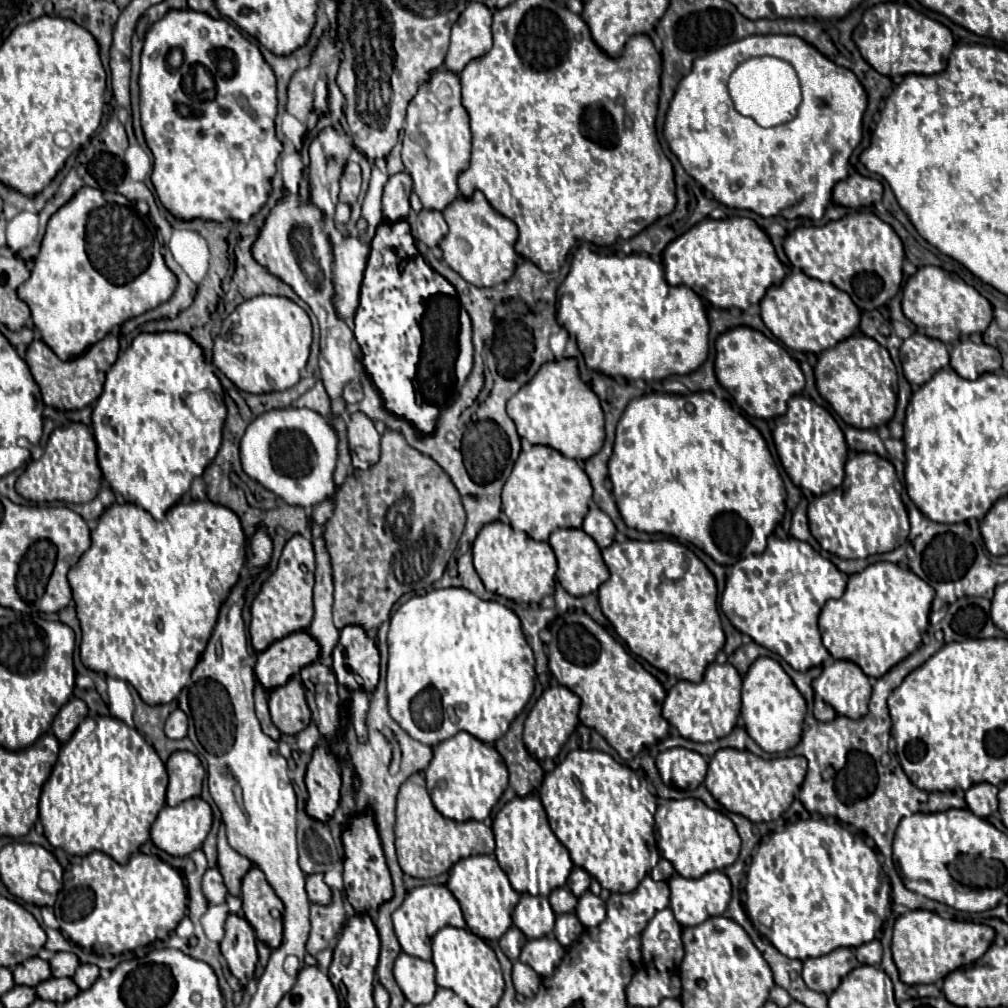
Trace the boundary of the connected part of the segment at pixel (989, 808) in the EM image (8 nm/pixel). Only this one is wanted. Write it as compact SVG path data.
M981 782L965 792L967 808L979 818L987 818L997 810L997 788L993 784Z

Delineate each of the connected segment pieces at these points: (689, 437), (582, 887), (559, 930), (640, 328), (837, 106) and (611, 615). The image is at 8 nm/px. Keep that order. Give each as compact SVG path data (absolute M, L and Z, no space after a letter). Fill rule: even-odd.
M651 392L651 394L645 394L645 396L633 398L627 404L627 410L623 412L623 416L621 416L621 420L617 424L615 446L613 446L613 454L609 458L609 480L613 484L615 504L617 504L623 520L625 520L625 524L629 528L635 528L639 532L649 532L649 534L659 532L659 534L673 536L675 540L681 540L681 542L691 542L697 548L701 548L703 552L707 552L721 566L733 566L735 562L739 562L739 558L745 558L745 556L751 556L751 554L761 554L767 547L767 538L771 536L771 532L783 520L783 514L785 514L787 492L785 492L781 474L777 470L777 464L775 464L775 460L773 460L761 432L753 424L749 424L739 412L735 412L727 404L727 400L717 398L711 392L693 392L693 394L687 394L687 396ZM687 402L695 404L693 412L685 410Z
M575 866L575 868L573 868L573 872L571 872L571 876L569 876L569 882L567 882L567 886L571 888L571 892L573 892L575 896L581 896L583 892L587 892L587 888L589 888L589 882L591 882L591 876L589 876L589 872L587 872L585 868L579 868L579 866Z
M573 912L571 914L559 914L555 918L555 930L553 932L555 932L555 938L559 938L561 946L569 946L583 932L583 924L579 922L579 918Z
M581 246L573 256L571 270L558 292L557 321L577 338L579 350L591 370L631 380L663 380L675 374L689 374L707 360L709 320L703 300L687 286L671 286L665 280L663 266L651 256L601 256L587 246Z
M793 34L747 36L747 38L743 38L743 40L737 40L737 42L733 42L733 44L723 46L723 48L719 48L719 50L713 50L713 52L709 52L709 54L705 54L705 56L701 56L701 58L697 58L697 60L693 62L691 72L679 82L679 86L677 86L677 90L675 90L675 96L673 96L671 104L669 104L669 114L667 114L667 118L665 118L665 138L667 138L667 142L669 142L671 152L679 158L681 166L685 168L685 172L691 174L705 190L709 190L709 192L715 196L715 200L719 200L721 204L725 204L725 206L729 206L729 208L753 210L753 212L757 212L759 216L769 218L769 216L777 216L777 214L781 214L783 210L793 208L793 206L801 204L803 200L807 200L813 208L821 208L821 214L823 214L825 206L827 206L829 200L831 200L831 190L833 190L833 186L835 186L839 180L847 178L849 158L851 158L853 150L859 146L859 142L861 142L861 138L863 138L861 132L863 132L863 114L865 114L865 108L867 108L867 92L863 90L863 86L861 86L861 82L855 78L855 74L853 74L851 70L847 70L847 68L837 66L835 62L831 62L825 54L821 54L815 46L809 46L809 42L805 42L803 38L793 36ZM737 52L741 54L741 60L751 58L751 56L777 56L777 58L787 60L791 66L795 66L795 70L797 70L797 74L799 74L801 90L803 90L803 102L801 102L801 106L799 106L799 114L795 116L795 120L791 120L791 122L787 122L787 124L783 124L783 126L775 126L775 128L761 128L753 118L741 116L741 114L733 108L733 102L731 102L731 98L729 98L729 94L727 94L727 78L731 76L731 72L733 72L735 66L737 66Z
M625 540L603 548L603 562L611 578L599 588L599 604L615 632L625 640L629 650L651 666L673 674L679 680L701 682L705 668L716 662L717 652L725 644L725 634L719 620L717 586L707 566L685 544L675 540Z

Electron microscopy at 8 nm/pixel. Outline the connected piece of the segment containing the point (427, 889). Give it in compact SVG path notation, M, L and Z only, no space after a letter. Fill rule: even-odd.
M425 884L407 892L405 902L399 906L397 912L393 912L393 926L395 926L395 934L399 938L403 952L407 952L409 956L417 956L421 960L431 960L433 934L441 930L443 926L465 928L465 918L463 918L459 902L455 900L455 896L451 894L447 886Z

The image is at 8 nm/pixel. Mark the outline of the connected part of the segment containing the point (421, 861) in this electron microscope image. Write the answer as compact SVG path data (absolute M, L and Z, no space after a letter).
M423 774L409 776L397 796L397 826L395 826L395 846L399 866L405 874L415 878L435 878L451 870L451 866L465 856L473 854L493 854L494 834L489 826L477 820L457 822L445 818L435 810L429 792L425 788Z

